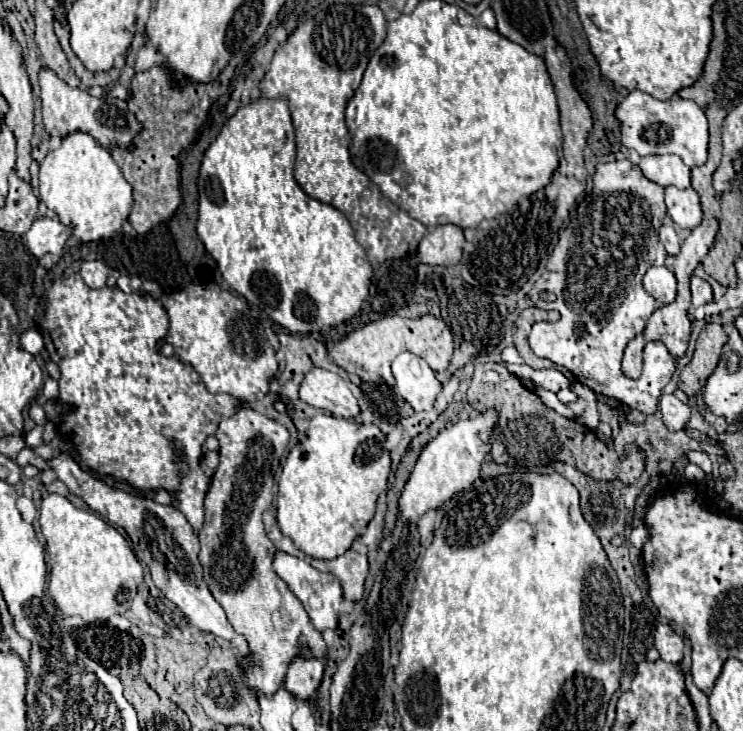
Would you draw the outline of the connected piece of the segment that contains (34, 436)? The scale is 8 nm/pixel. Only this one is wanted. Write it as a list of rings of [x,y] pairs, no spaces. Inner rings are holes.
[[[36,425],[33,430],[26,434],[26,447],[33,449],[43,444],[43,425]]]

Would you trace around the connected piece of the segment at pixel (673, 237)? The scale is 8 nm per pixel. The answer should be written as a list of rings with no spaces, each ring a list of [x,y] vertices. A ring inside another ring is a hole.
[[[662,227],[660,229],[660,241],[662,241],[662,245],[666,247],[666,251],[668,251],[668,255],[678,255],[678,251],[680,251],[680,237],[678,237],[678,233],[674,231],[674,227]]]

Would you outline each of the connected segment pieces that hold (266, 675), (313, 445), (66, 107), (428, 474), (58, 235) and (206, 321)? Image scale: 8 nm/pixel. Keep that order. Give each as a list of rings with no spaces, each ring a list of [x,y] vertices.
[[[246,407],[218,425],[220,465],[206,493],[206,521],[198,535],[204,579],[214,599],[224,607],[234,631],[242,633],[254,651],[254,657],[246,659],[250,669],[244,669],[244,683],[256,695],[276,693],[284,683],[290,661],[300,651],[312,657],[326,653],[326,643],[310,623],[306,609],[272,569],[278,549],[270,543],[262,523],[262,513],[274,499],[274,473],[288,447],[288,437],[284,425]]]
[[[318,413],[310,419],[306,441],[298,443],[286,457],[282,475],[278,479],[278,525],[296,547],[306,555],[318,559],[334,559],[346,553],[352,541],[370,523],[376,509],[376,499],[386,491],[390,473],[390,451],[386,449],[386,435],[374,423],[354,423],[348,419]]]
[[[40,69],[38,73],[40,89],[42,89],[42,117],[44,127],[50,135],[68,135],[72,131],[84,131],[90,133],[100,145],[114,149],[114,147],[126,147],[130,151],[138,131],[142,131],[142,125],[138,123],[136,115],[128,109],[126,101],[114,99],[114,97],[92,97],[88,91],[72,89],[52,69]]]
[[[486,409],[476,417],[450,423],[422,449],[416,467],[408,483],[404,485],[400,497],[400,515],[406,521],[416,523],[428,509],[438,509],[444,501],[448,501],[458,491],[472,487],[472,483],[480,473],[484,457],[490,453],[490,435],[496,423],[498,423],[498,411]]]
[[[50,217],[36,219],[30,227],[30,231],[26,233],[28,249],[38,259],[46,253],[62,255],[66,241],[72,237],[72,231],[74,231],[74,227],[64,225],[58,217],[54,217],[54,219],[50,219]]]
[[[188,285],[182,291],[162,295],[162,305],[170,317],[166,341],[174,347],[180,361],[190,363],[200,373],[210,393],[228,393],[242,403],[254,403],[266,397],[270,391],[270,381],[278,371],[276,351],[280,349],[280,343],[270,321],[258,307],[250,305],[244,297],[232,291],[212,291],[202,285]]]

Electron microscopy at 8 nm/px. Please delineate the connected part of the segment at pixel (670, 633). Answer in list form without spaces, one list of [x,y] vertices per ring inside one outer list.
[[[660,623],[654,631],[654,645],[662,657],[662,661],[674,663],[678,665],[682,661],[682,649],[684,649],[684,641],[682,637],[666,623]]]

